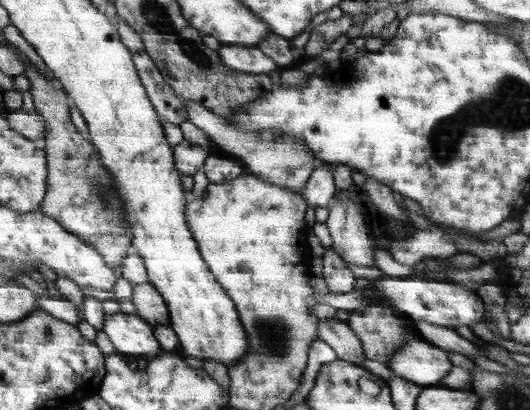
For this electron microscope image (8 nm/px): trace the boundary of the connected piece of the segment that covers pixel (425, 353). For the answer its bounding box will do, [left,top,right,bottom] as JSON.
[389,338,453,387]

